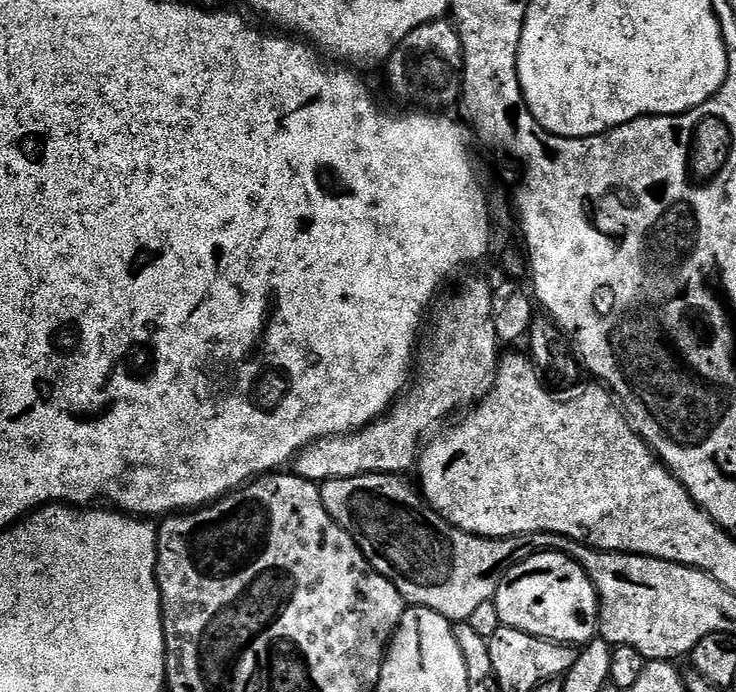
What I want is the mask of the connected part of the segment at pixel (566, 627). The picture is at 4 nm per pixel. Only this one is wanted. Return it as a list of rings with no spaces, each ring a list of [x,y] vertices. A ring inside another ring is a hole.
[[[538,550],[530,558],[513,564],[504,573],[504,577],[500,579],[494,603],[503,627],[522,630],[526,634],[534,634],[538,638],[546,638],[559,644],[583,646],[593,639],[598,632],[600,602],[592,579],[585,574],[581,564],[577,564],[569,556],[563,556],[560,552],[541,552]]]

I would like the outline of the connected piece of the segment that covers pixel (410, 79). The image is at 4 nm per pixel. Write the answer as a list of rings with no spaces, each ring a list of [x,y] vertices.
[[[441,18],[420,24],[397,46],[386,61],[388,84],[400,100],[421,96],[425,105],[452,104],[461,99],[464,82],[464,47],[460,31],[451,19]]]

